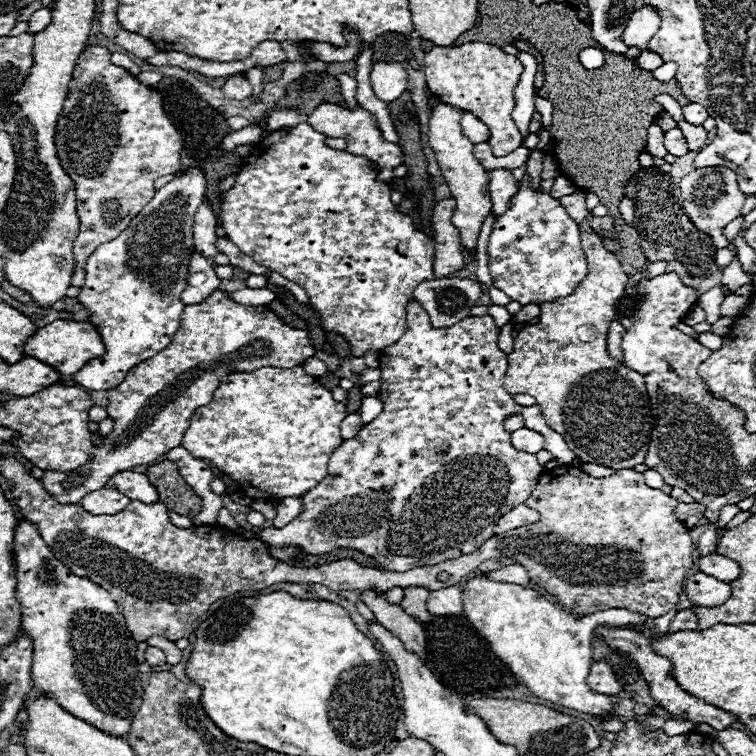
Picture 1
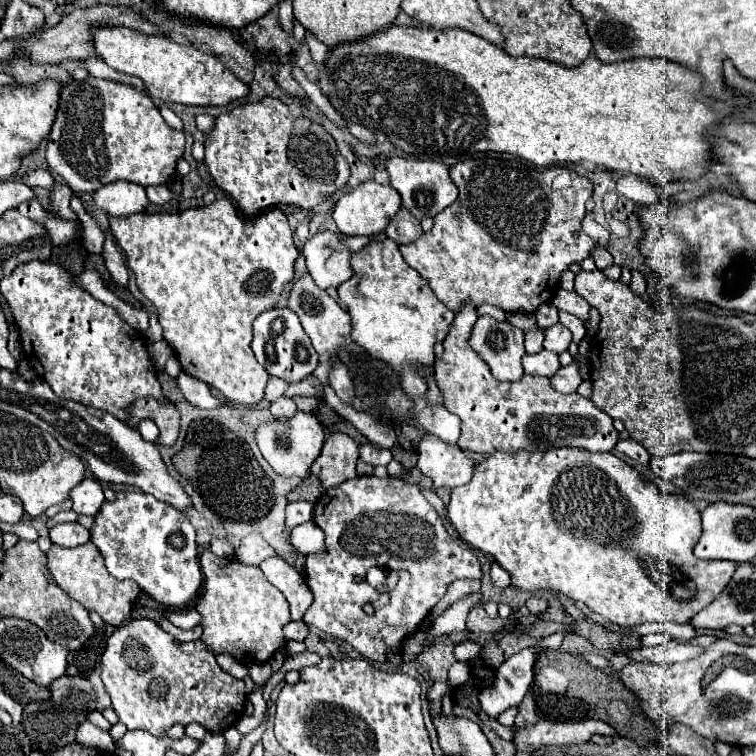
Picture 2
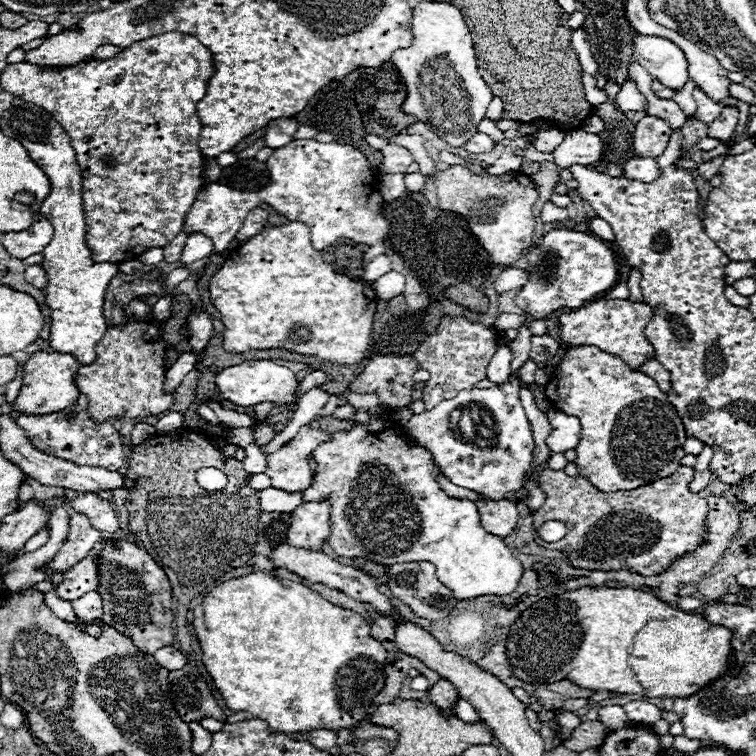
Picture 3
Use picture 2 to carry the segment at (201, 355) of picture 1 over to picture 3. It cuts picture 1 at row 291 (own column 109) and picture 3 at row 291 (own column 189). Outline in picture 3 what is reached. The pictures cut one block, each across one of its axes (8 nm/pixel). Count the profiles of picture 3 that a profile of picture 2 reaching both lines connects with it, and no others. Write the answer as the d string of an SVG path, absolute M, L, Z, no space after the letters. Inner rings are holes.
M288 222L280 228L262 230L234 250L210 280L210 300L218 308L226 328L222 340L224 352L240 354L284 348L344 366L354 366L364 358L376 312L376 292L372 286L334 272L332 266L322 260L322 252L312 248L310 230L302 222Z

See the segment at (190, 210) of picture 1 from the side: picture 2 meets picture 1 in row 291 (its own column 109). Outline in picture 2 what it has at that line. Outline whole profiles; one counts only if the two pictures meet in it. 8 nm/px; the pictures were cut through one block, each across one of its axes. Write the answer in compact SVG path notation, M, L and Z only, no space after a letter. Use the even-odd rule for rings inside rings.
M88 76L80 82L68 82L62 88L56 120L48 134L46 160L50 170L62 180L66 180L66 184L76 194L96 192L100 190L100 186L106 186L116 180L128 180L146 188L152 184L166 184L168 176L176 168L176 160L184 154L184 142L184 132L168 128L156 104L144 92L120 82Z

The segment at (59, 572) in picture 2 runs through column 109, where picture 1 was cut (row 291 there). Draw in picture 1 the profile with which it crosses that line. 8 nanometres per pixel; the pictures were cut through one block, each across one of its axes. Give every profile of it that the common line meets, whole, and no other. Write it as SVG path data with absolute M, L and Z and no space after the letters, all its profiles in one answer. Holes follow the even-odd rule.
M582 232L580 239L588 262L586 280L582 280L582 284L578 284L578 288L574 288L570 296L540 304L538 324L524 326L516 334L514 352L508 354L510 364L504 376L504 388L510 394L534 396L536 404L542 408L542 416L546 418L546 424L550 424L550 428L554 428L554 432L558 432L566 440L568 448L576 452L582 462L600 464L614 470L632 468L636 464L642 464L646 458L650 430L652 430L650 402L644 386L644 376L626 368L618 360L612 360L606 352L606 332L610 328L610 322L614 320L616 302L624 294L628 276L622 272L616 254L604 248L600 236Z

